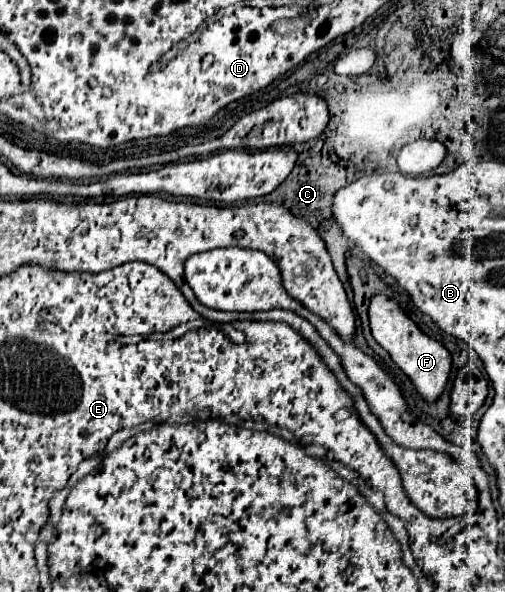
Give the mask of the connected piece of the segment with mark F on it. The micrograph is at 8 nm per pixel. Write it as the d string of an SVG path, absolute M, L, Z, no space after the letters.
M377 293L371 297L369 301L369 325L371 325L371 333L375 337L375 341L389 351L391 359L395 361L395 365L407 373L415 385L415 389L419 391L419 395L427 401L435 401L445 385L447 385L447 377L451 371L451 355L449 351L437 343L435 339L427 337L409 317L407 313L389 297L385 297L383 293Z

